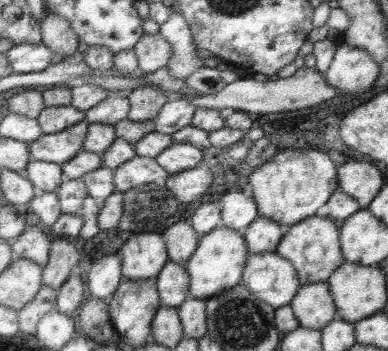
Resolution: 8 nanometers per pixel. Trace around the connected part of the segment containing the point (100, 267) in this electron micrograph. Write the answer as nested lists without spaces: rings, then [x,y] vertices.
[[[109,254],[104,259],[98,259],[91,266],[86,279],[90,297],[108,299],[116,291],[120,280],[124,279],[119,255]]]

